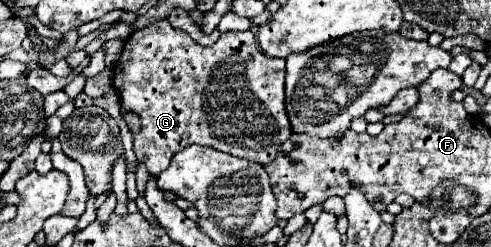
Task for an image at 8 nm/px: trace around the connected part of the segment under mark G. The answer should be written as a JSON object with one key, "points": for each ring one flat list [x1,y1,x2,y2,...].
{"points":[[160,19,134,31,126,39,122,55,114,67,114,87,120,91,122,111,130,109,140,115,142,129,134,135,136,159,156,177,168,169,168,161,172,161,176,149,198,143,260,165,270,163,280,145,292,135,284,105,284,73,286,61,260,53,252,31,226,31,212,47,198,45,186,31,172,27,168,19]]}

